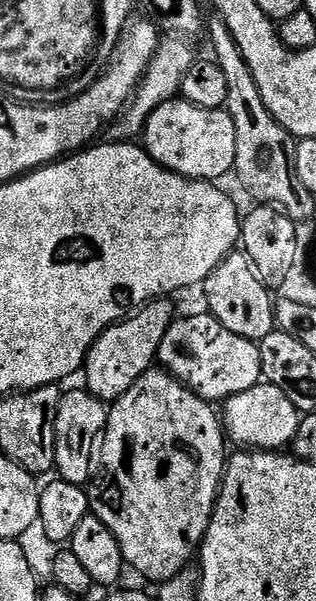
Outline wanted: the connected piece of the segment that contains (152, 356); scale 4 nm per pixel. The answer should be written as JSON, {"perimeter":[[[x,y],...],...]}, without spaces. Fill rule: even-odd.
{"perimeter":[[[165,296],[152,299],[132,316],[122,318],[97,337],[85,355],[83,367],[84,385],[89,393],[106,404],[112,404],[123,397],[127,388],[131,388],[131,384],[135,384],[135,380],[139,380],[139,376],[146,374],[158,361],[157,353],[163,344],[163,336],[167,336],[167,328],[175,320],[173,306],[169,302],[172,301]]]}

